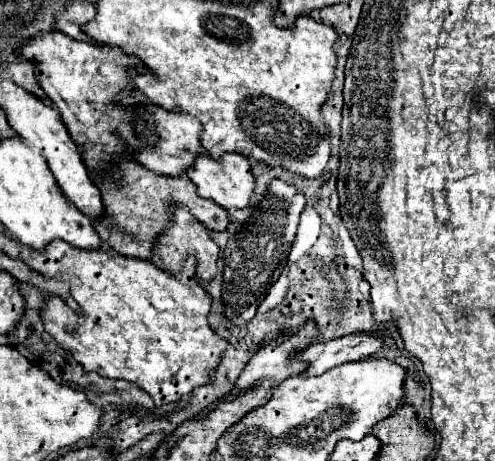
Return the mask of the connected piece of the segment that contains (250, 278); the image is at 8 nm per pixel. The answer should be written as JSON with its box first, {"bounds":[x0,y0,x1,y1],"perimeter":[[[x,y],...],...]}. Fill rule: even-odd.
{"bounds":[222,178,306,328],"perimeter":[[[274,178],[268,184],[264,200],[252,208],[252,216],[240,226],[232,240],[228,240],[226,248],[222,250],[222,304],[226,316],[222,328],[242,326],[256,316],[256,308],[286,266],[304,206],[306,196],[300,190]]]}

